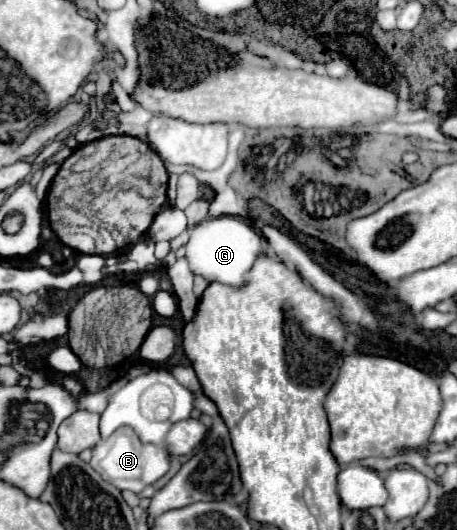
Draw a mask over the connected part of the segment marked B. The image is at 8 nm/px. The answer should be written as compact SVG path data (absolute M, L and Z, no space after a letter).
M127 426L115 430L107 440L101 440L93 448L93 458L91 458L93 470L99 472L103 480L111 482L119 490L133 490L133 492L141 492L145 486L165 476L169 470L169 464L171 462L169 462L169 454L165 448L139 442L139 438Z

